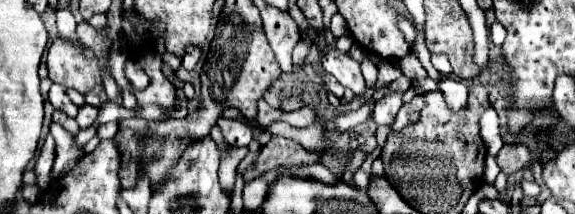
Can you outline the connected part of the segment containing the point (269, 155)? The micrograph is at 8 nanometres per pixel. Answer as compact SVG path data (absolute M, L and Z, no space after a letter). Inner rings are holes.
M275 136L271 138L269 144L265 144L261 148L261 154L257 158L257 162L245 172L245 182L273 170L273 168L299 168L299 166L309 166L321 162L321 154L319 152L311 152L305 150L299 142L283 138L283 136Z

